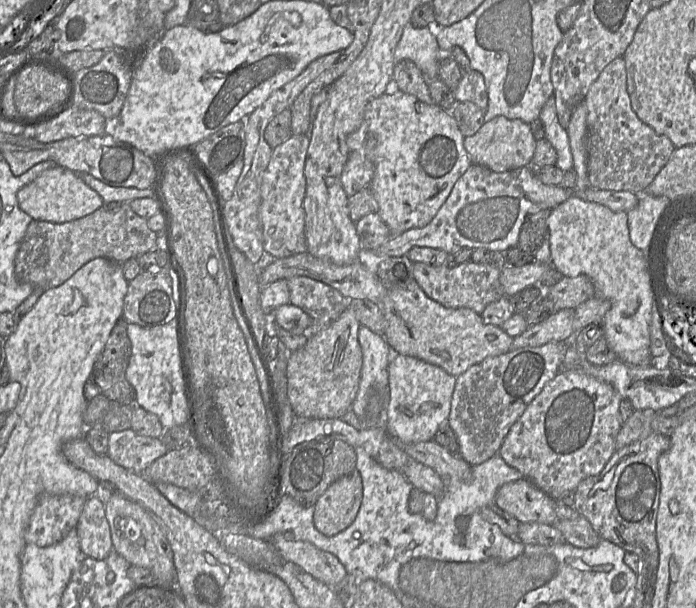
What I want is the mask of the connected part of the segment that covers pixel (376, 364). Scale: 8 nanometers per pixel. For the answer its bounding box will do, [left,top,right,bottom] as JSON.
[351,325,394,417]

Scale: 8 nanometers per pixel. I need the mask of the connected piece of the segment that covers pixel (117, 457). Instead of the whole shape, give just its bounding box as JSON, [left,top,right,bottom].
[107,429,167,473]

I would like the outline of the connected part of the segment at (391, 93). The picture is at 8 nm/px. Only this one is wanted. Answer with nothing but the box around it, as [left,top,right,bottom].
[347,88,472,237]

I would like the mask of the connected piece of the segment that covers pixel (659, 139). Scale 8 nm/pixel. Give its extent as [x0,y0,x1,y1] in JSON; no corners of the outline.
[584,57,675,194]

